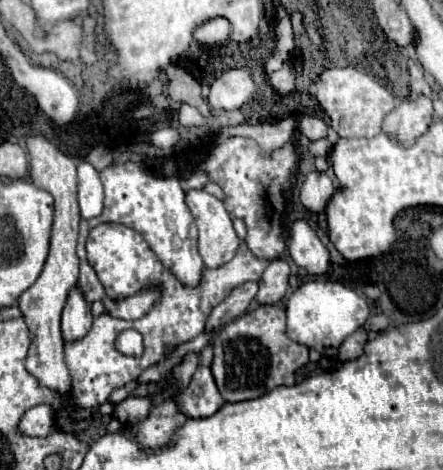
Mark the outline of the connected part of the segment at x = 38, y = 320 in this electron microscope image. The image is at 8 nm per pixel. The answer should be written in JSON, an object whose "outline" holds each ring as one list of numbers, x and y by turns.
{"outline":[[30,135,26,139,30,153,30,179,36,187,46,189,54,197,54,225,50,239,50,255,36,283,26,289,18,303,32,335,32,345,26,357,26,369,40,381,40,385,56,389,60,393,70,391,70,373,64,365,64,339,60,331,60,313,66,303,70,287,78,281,78,225,80,209,76,199,76,159,62,152,44,135]]}

